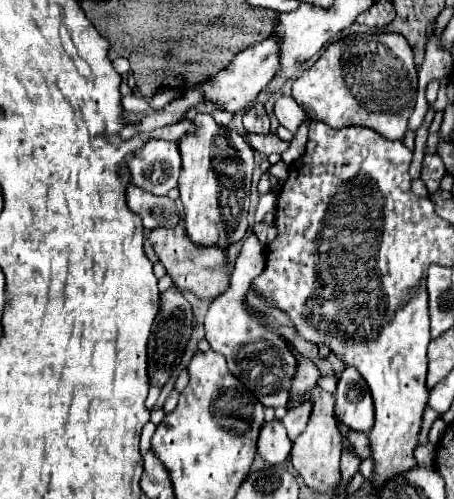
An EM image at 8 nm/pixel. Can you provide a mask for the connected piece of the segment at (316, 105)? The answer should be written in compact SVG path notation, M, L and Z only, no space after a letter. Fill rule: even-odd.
M397 32L351 34L329 44L321 58L303 70L303 74L293 82L293 98L307 110L311 120L325 122L331 128L345 128L355 124L373 128L389 140L403 140L417 98L417 70L413 62L413 50L405 36Z

